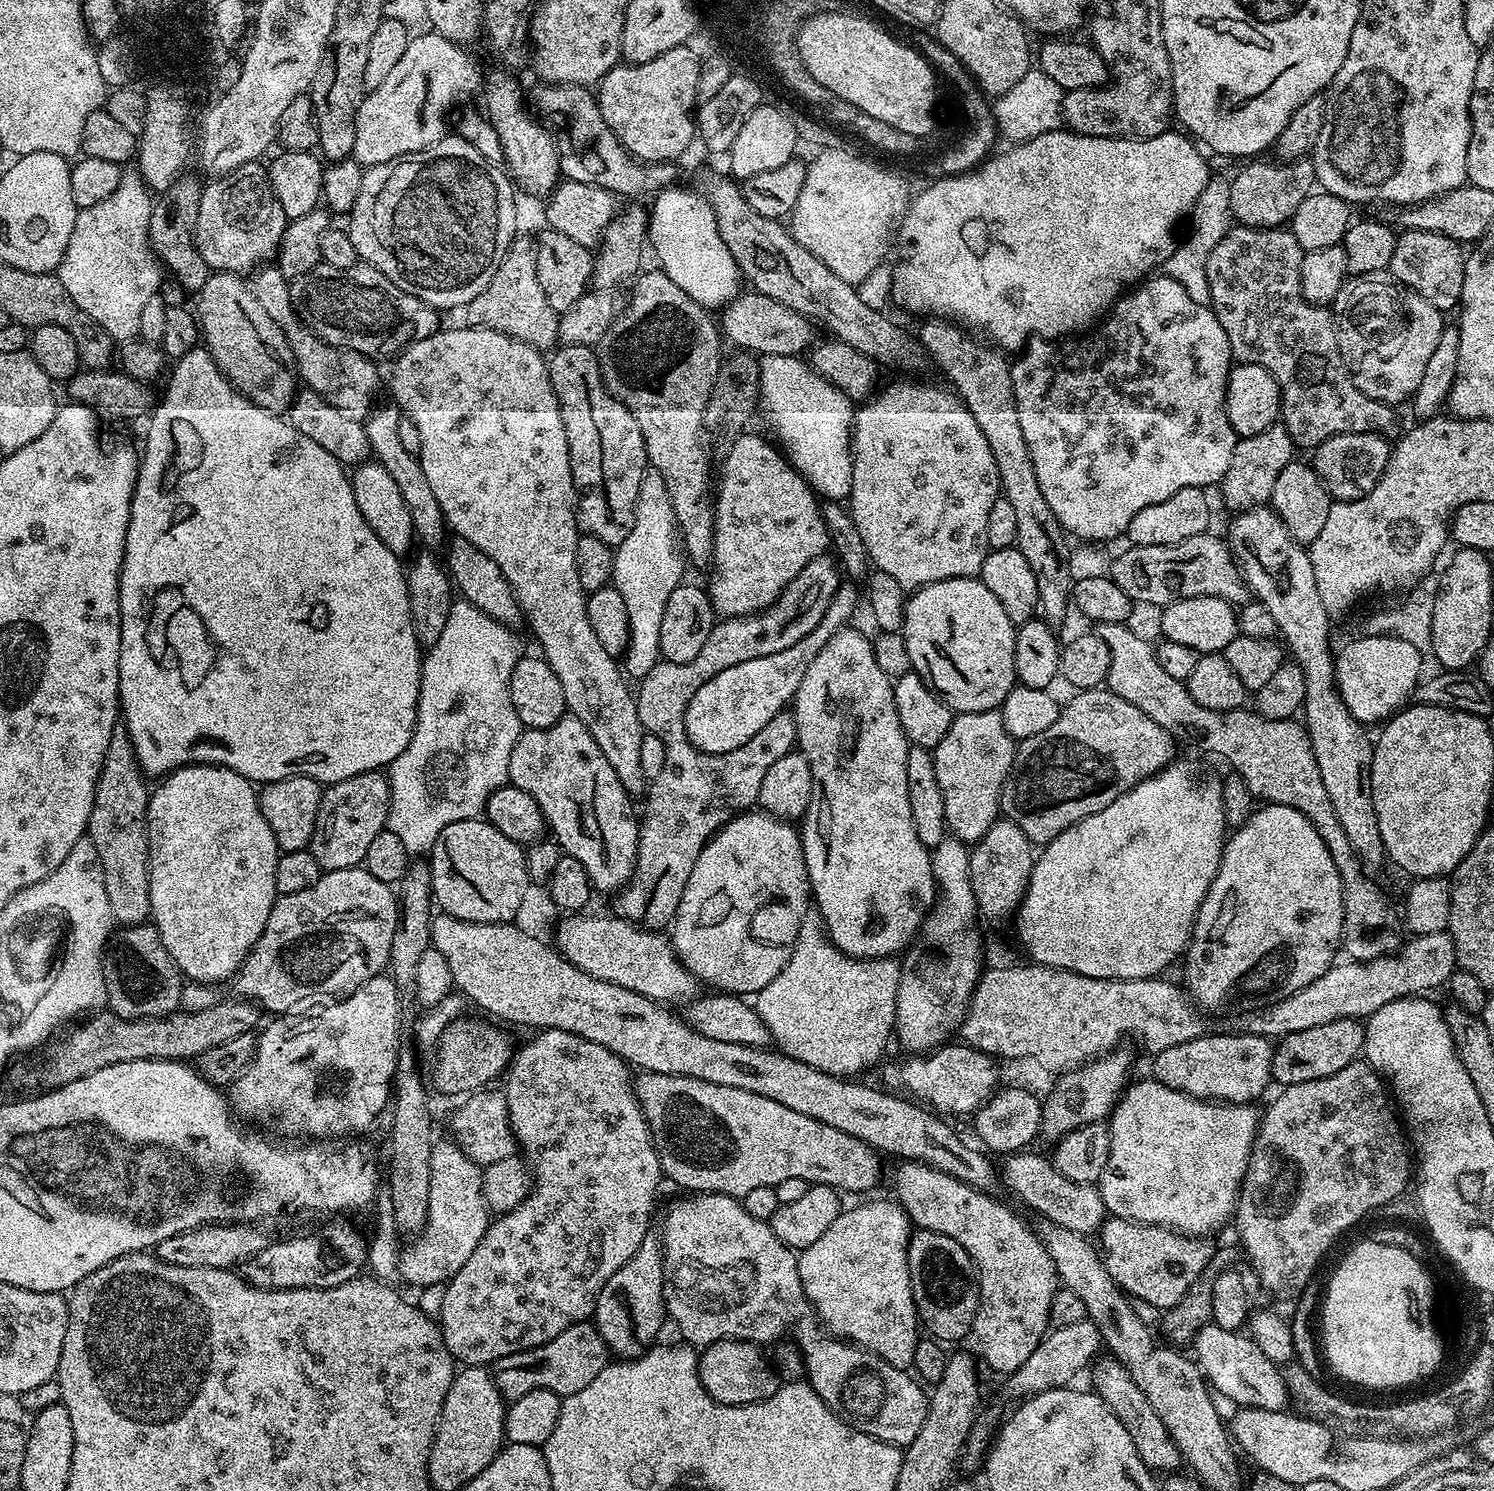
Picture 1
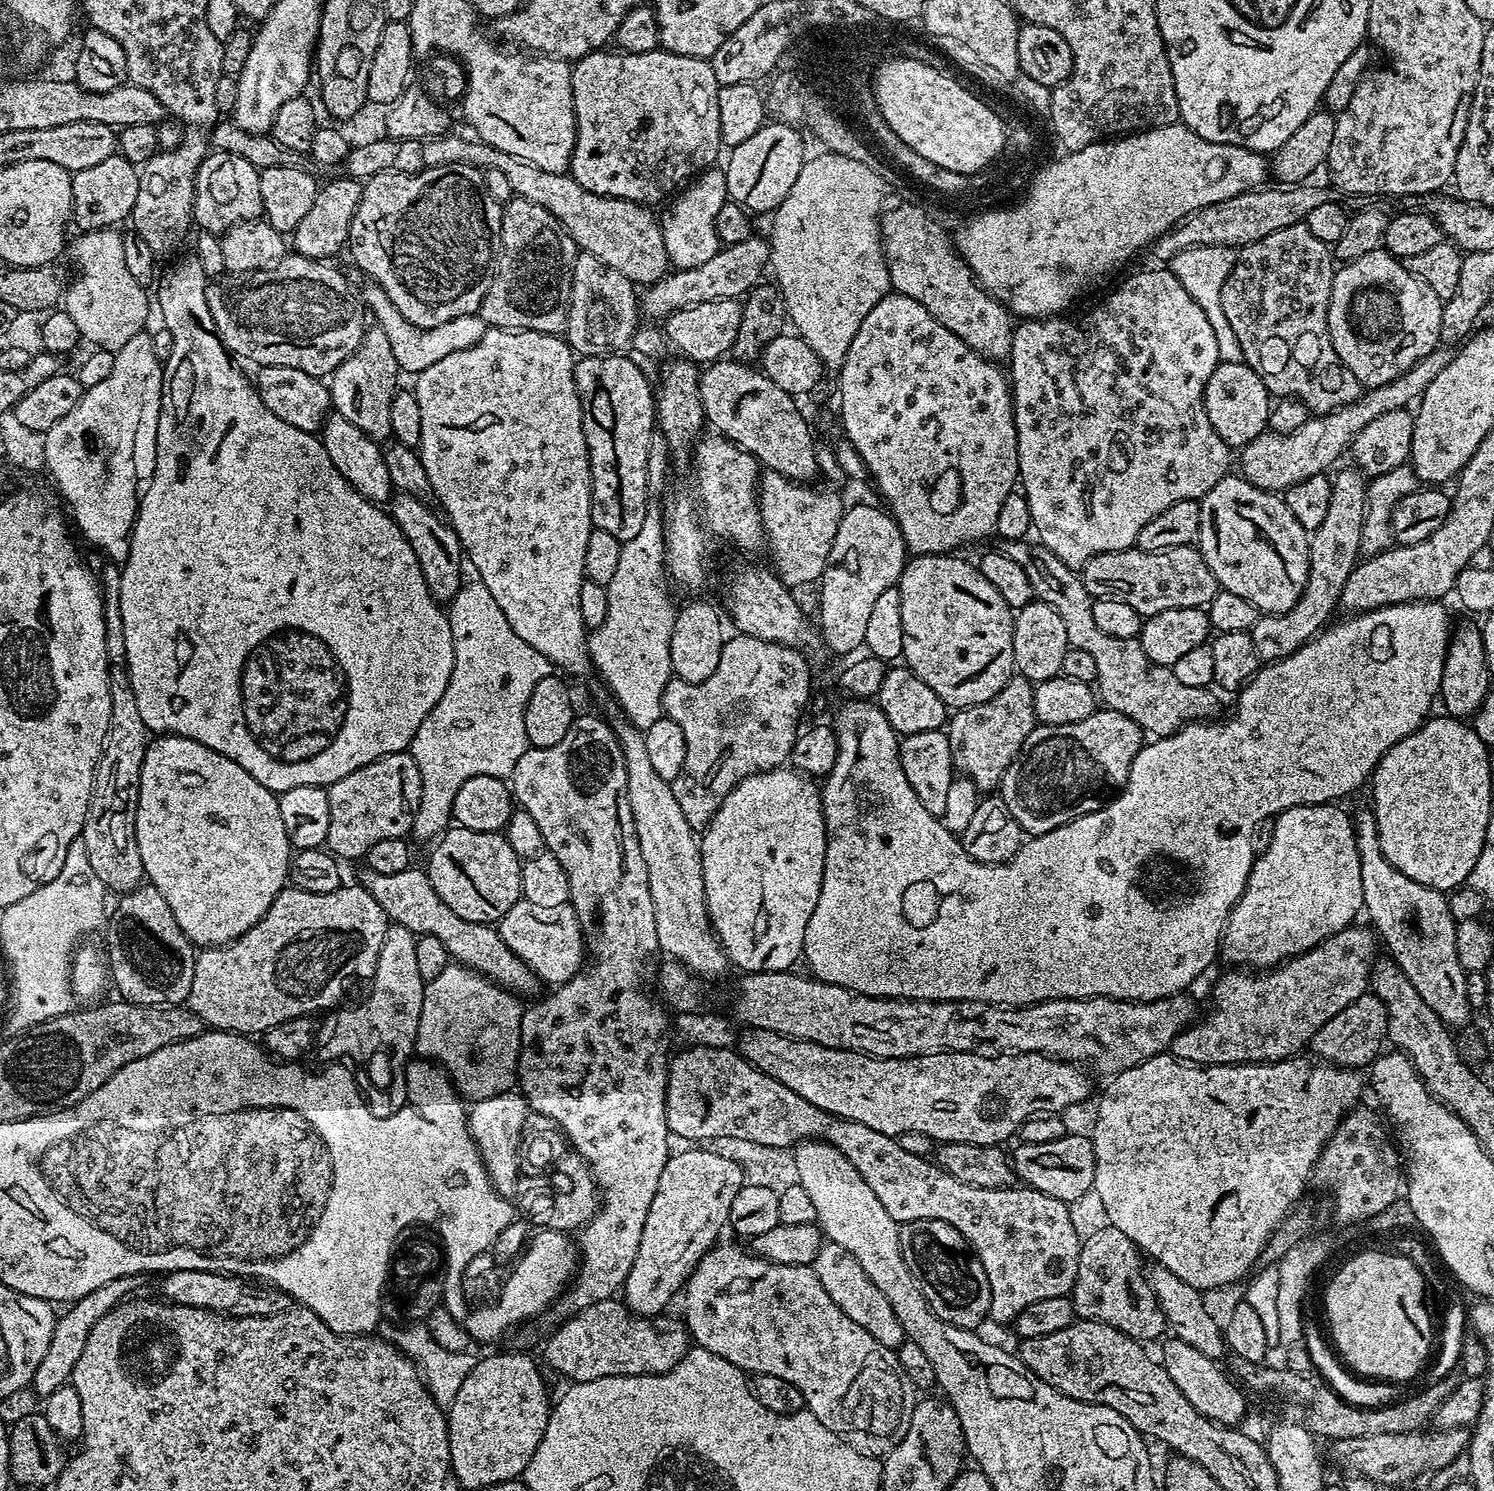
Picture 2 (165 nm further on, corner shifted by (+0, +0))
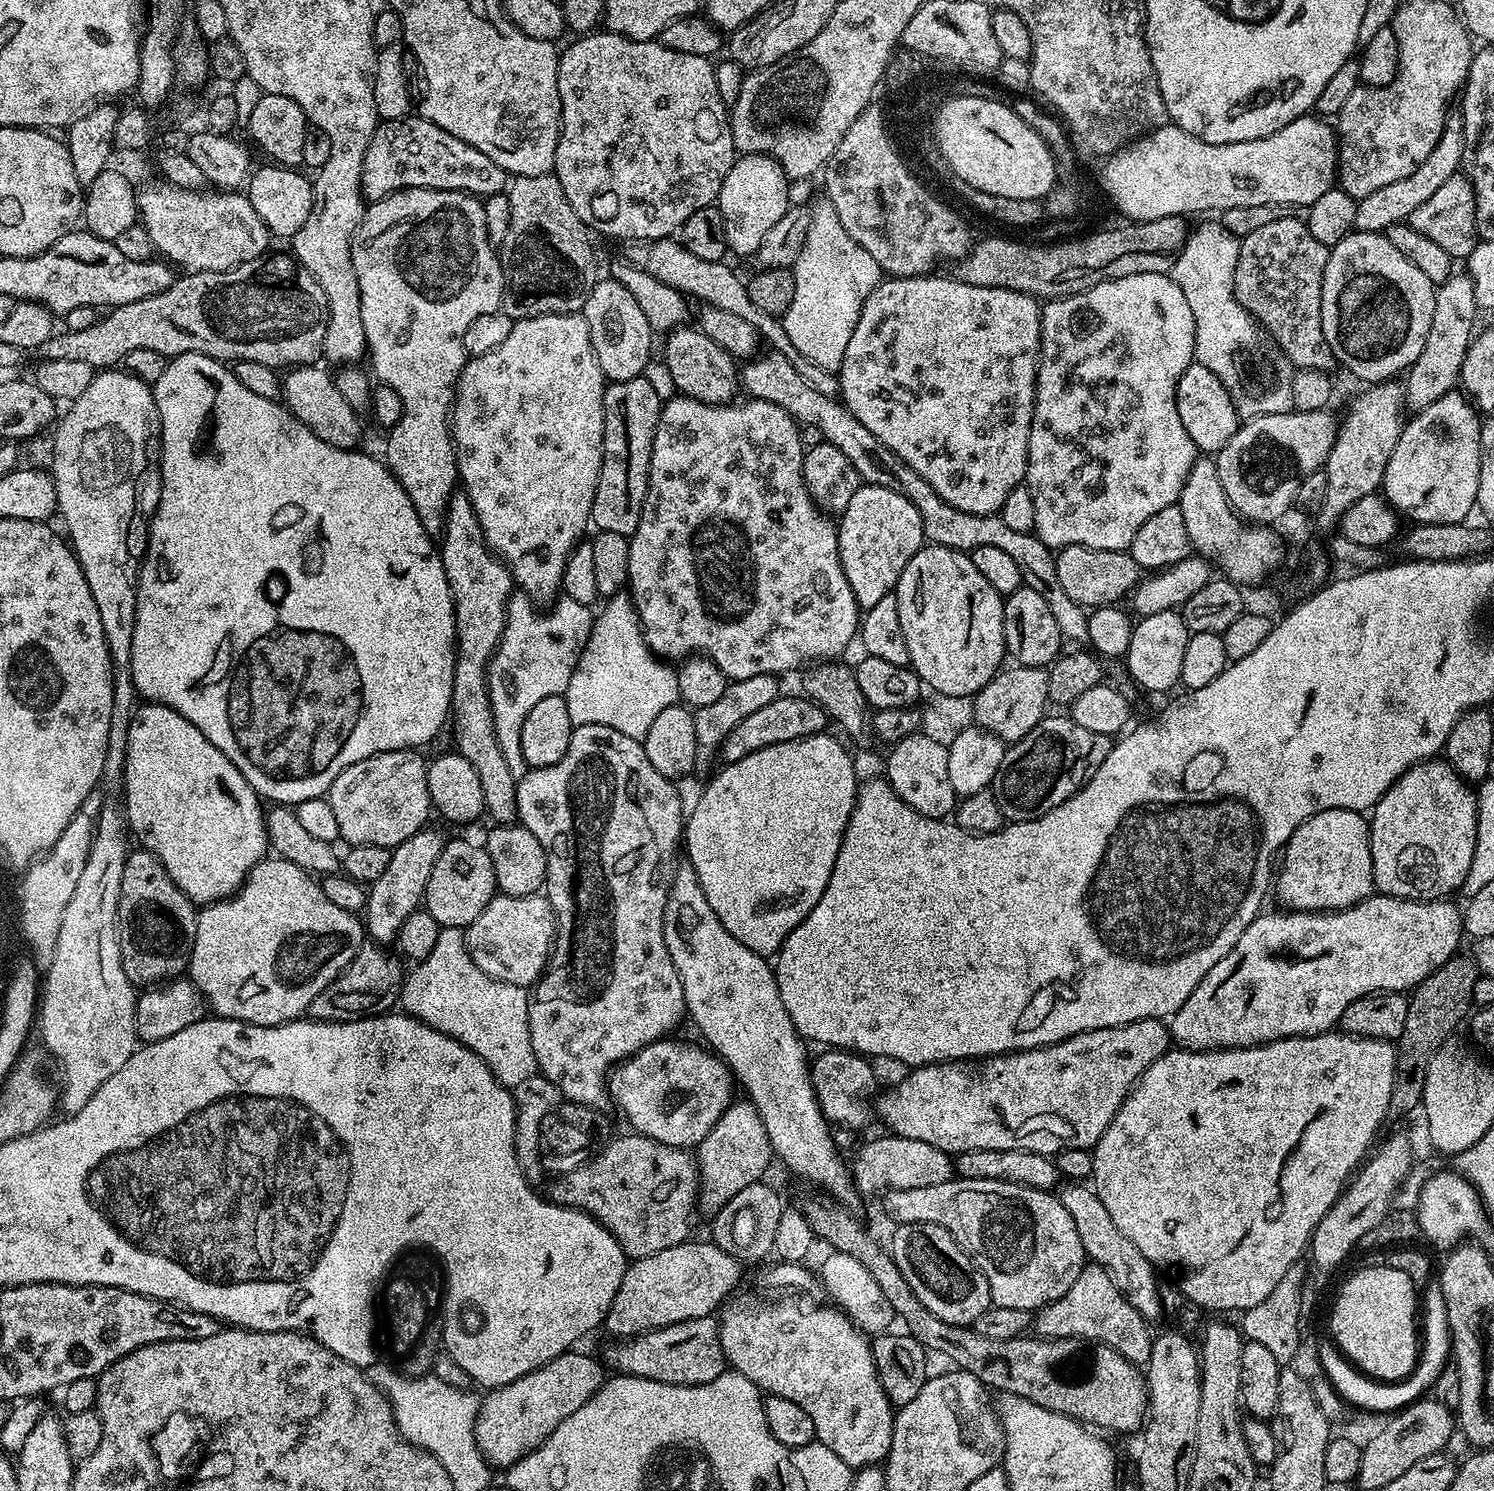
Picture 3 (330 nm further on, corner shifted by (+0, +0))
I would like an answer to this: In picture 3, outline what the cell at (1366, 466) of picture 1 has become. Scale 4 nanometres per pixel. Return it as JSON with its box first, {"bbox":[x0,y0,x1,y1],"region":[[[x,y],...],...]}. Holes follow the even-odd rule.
{"bbox":[1403,273,1478,413],"region":[[[1455,273],[1437,287],[1434,298],[1434,322],[1430,322],[1430,334],[1426,334],[1426,346],[1408,369],[1406,379],[1403,381],[1404,403],[1413,413],[1426,410],[1430,402],[1438,402],[1438,398],[1442,398],[1459,385],[1462,362],[1478,328],[1476,315],[1478,309],[1473,282],[1465,273]]]}

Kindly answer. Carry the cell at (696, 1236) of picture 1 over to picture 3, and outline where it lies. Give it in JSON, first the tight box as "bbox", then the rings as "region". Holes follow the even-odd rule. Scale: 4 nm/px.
{"bbox":[718,1296,894,1470],"region":[[[740,1296],[737,1300],[735,1298],[729,1299],[723,1305],[722,1311],[718,1316],[724,1358],[727,1367],[731,1371],[741,1372],[746,1378],[750,1378],[750,1382],[754,1382],[754,1386],[760,1389],[761,1393],[768,1396],[777,1396],[778,1398],[790,1398],[790,1402],[795,1402],[798,1406],[802,1406],[802,1410],[806,1410],[806,1414],[810,1414],[810,1422],[814,1422],[816,1440],[825,1444],[830,1450],[834,1450],[834,1454],[838,1454],[838,1458],[842,1458],[842,1462],[846,1462],[849,1468],[859,1470],[869,1466],[876,1466],[888,1458],[890,1442],[892,1441],[894,1405],[886,1398],[886,1390],[882,1390],[882,1382],[878,1382],[878,1374],[874,1366],[869,1341],[861,1335],[856,1325],[843,1312],[832,1306],[827,1307],[811,1308],[810,1305],[799,1304],[796,1300],[759,1300],[756,1296]]]}

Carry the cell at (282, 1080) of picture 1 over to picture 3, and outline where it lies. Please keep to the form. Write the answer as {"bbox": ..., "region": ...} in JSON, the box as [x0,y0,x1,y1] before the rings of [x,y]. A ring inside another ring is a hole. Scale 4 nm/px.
{"bbox":[362,826,446,946],"region":[[[428,826],[392,849],[386,870],[368,888],[368,906],[362,913],[367,935],[375,943],[381,946],[391,945],[402,922],[406,922],[406,918],[410,918],[410,914],[421,907],[430,870],[434,870],[434,862],[438,862],[438,854],[442,854],[445,843],[446,836]]]}

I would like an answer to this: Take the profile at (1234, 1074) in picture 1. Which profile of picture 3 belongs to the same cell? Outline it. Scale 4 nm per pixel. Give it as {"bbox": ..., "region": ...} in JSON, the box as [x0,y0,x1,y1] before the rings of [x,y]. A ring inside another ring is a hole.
{"bbox":[1170,894,1465,1052],"region":[[[1373,894],[1367,900],[1358,902],[1349,908],[1343,908],[1341,912],[1294,912],[1291,910],[1279,910],[1280,912],[1261,911],[1242,930],[1242,938],[1234,942],[1230,954],[1198,982],[1194,994],[1182,1002],[1180,1009],[1170,1018],[1170,1036],[1176,1040],[1181,1049],[1189,1052],[1211,1052],[1213,1050],[1223,1050],[1225,1048],[1255,1048],[1274,1042],[1275,1040],[1285,1040],[1295,1036],[1317,1036],[1323,1032],[1333,1031],[1339,1025],[1342,1014],[1350,1002],[1358,1002],[1366,994],[1375,992],[1403,992],[1421,984],[1434,970],[1438,970],[1451,958],[1457,955],[1460,944],[1460,936],[1465,935],[1464,914],[1461,905],[1455,904],[1455,899],[1441,898],[1438,900],[1404,900],[1400,896],[1386,896],[1383,894]]]}

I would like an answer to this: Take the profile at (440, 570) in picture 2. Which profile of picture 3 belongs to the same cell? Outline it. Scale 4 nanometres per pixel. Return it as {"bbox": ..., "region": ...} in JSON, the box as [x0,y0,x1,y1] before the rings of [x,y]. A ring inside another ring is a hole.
{"bbox":[352,188,504,534],"region":[[[404,188],[400,192],[391,192],[386,198],[373,200],[367,205],[362,222],[352,239],[352,265],[360,291],[360,309],[362,310],[362,330],[366,330],[366,342],[372,368],[370,372],[379,383],[390,386],[394,394],[402,400],[402,416],[396,425],[387,429],[388,445],[382,453],[389,470],[394,478],[406,490],[410,502],[414,502],[414,510],[418,510],[418,518],[422,526],[430,533],[436,534],[444,527],[444,515],[448,509],[448,500],[458,486],[458,473],[456,470],[456,446],[450,431],[450,417],[452,406],[456,399],[456,383],[460,381],[460,371],[466,363],[466,353],[463,346],[463,336],[471,324],[484,314],[494,314],[501,311],[504,302],[504,271],[500,265],[497,249],[487,236],[486,215],[481,197],[472,196],[468,192],[458,190],[434,190],[433,188]]]}

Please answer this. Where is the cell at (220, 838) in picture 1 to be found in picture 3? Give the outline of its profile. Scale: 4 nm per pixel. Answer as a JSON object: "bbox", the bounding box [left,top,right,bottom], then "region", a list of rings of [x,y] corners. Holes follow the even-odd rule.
{"bbox":[122,702,269,906],"region":[[[144,702],[133,711],[126,742],[123,792],[122,807],[131,835],[144,843],[143,851],[153,852],[166,874],[197,906],[231,898],[255,864],[269,855],[268,831],[264,829],[266,808],[261,797],[246,782],[238,766],[211,744],[194,722],[170,710],[170,706]]]}

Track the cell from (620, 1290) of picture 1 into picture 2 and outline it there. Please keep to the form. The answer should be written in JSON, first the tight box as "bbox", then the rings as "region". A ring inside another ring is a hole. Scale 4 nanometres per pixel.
{"bbox":[622,1146,746,1318],"region":[[[692,1146],[689,1152],[676,1152],[673,1151],[669,1155],[666,1166],[662,1166],[662,1178],[658,1178],[658,1190],[654,1190],[654,1199],[650,1202],[650,1211],[646,1214],[646,1226],[642,1226],[642,1242],[638,1242],[638,1254],[634,1258],[634,1266],[630,1266],[628,1277],[624,1280],[624,1287],[622,1289],[622,1303],[634,1316],[647,1316],[649,1318],[656,1318],[661,1315],[660,1311],[671,1302],[672,1299],[677,1299],[678,1293],[683,1289],[684,1281],[688,1279],[692,1269],[695,1267],[700,1257],[713,1247],[717,1241],[716,1235],[720,1230],[724,1230],[728,1222],[728,1215],[730,1214],[730,1202],[734,1202],[734,1194],[745,1183],[746,1176],[743,1171],[735,1172],[722,1157],[716,1152],[703,1152],[703,1147]]]}

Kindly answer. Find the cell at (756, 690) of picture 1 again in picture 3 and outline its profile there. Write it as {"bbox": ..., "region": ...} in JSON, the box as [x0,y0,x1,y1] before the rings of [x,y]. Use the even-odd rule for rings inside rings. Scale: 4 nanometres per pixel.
{"bbox":[836,483,926,610],"region":[[[861,483],[854,498],[850,498],[850,506],[839,513],[836,533],[846,582],[850,582],[850,590],[864,610],[895,593],[898,578],[902,570],[906,570],[906,562],[910,562],[917,550],[926,544],[922,517],[911,502],[906,502],[902,494],[894,494],[894,490],[866,483]]]}

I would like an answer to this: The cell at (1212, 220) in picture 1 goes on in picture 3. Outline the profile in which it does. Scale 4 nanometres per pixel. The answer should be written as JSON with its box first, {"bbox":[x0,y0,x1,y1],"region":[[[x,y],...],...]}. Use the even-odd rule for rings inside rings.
{"bbox":[1170,218,1297,421],"region":[[[1208,218],[1205,224],[1191,229],[1188,241],[1178,254],[1170,273],[1172,281],[1182,290],[1186,303],[1190,305],[1190,314],[1194,314],[1194,330],[1196,331],[1195,363],[1206,366],[1226,386],[1230,398],[1234,402],[1236,412],[1245,421],[1253,420],[1256,416],[1266,414],[1286,414],[1293,411],[1294,378],[1297,374],[1296,365],[1290,362],[1288,355],[1282,351],[1275,340],[1260,327],[1256,317],[1247,312],[1238,302],[1234,294],[1234,270],[1238,266],[1240,253],[1239,235],[1235,236],[1224,224],[1219,224],[1216,218]]]}

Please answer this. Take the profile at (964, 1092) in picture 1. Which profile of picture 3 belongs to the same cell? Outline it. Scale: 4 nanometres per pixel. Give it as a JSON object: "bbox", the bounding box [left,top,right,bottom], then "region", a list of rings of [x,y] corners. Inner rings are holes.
{"bbox":[874,1018,1170,1157],"region":[[[1146,1018],[1138,1022],[1130,1022],[1113,1028],[1102,1030],[1090,1030],[1077,1036],[1066,1038],[1057,1044],[1047,1044],[1045,1048],[1031,1048],[1025,1052],[1006,1052],[1002,1056],[986,1056],[974,1060],[946,1060],[943,1064],[924,1064],[920,1068],[913,1068],[904,1076],[889,1092],[879,1093],[880,1101],[875,1101],[874,1108],[884,1119],[884,1124],[889,1133],[901,1136],[902,1138],[918,1138],[922,1142],[930,1142],[930,1146],[938,1146],[938,1150],[949,1154],[959,1154],[970,1150],[1026,1150],[1034,1154],[1055,1157],[1057,1153],[1074,1150],[1075,1148],[1091,1150],[1096,1147],[1098,1138],[1110,1126],[1114,1114],[1122,1106],[1128,1093],[1136,1086],[1136,1081],[1149,1066],[1163,1056],[1170,1048],[1170,1028],[1163,1019],[1155,1020]]]}

